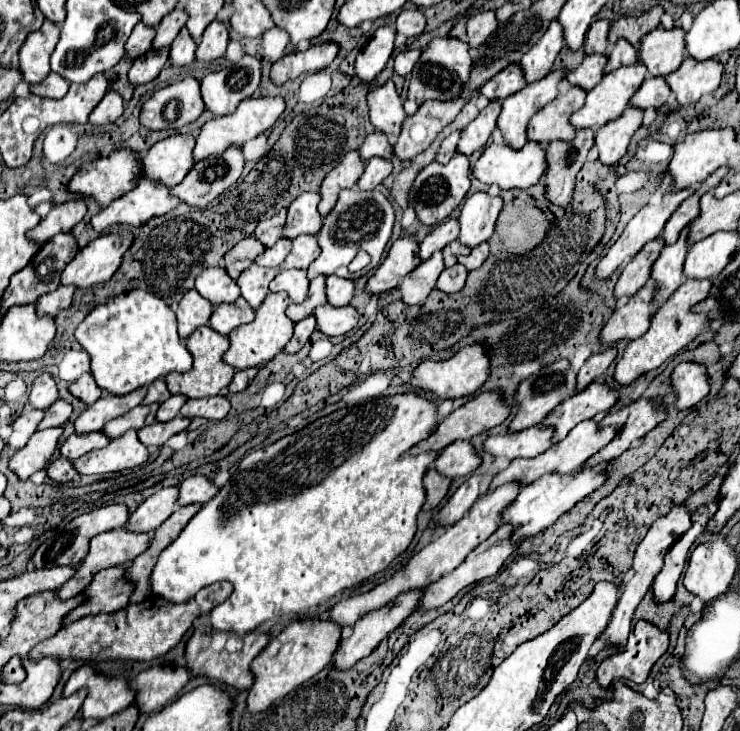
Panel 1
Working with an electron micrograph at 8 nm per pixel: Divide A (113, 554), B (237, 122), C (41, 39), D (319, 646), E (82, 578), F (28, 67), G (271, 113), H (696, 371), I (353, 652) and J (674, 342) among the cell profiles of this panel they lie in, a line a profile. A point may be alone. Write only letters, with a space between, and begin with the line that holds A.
A E
B G
C F
D
H
I
J

